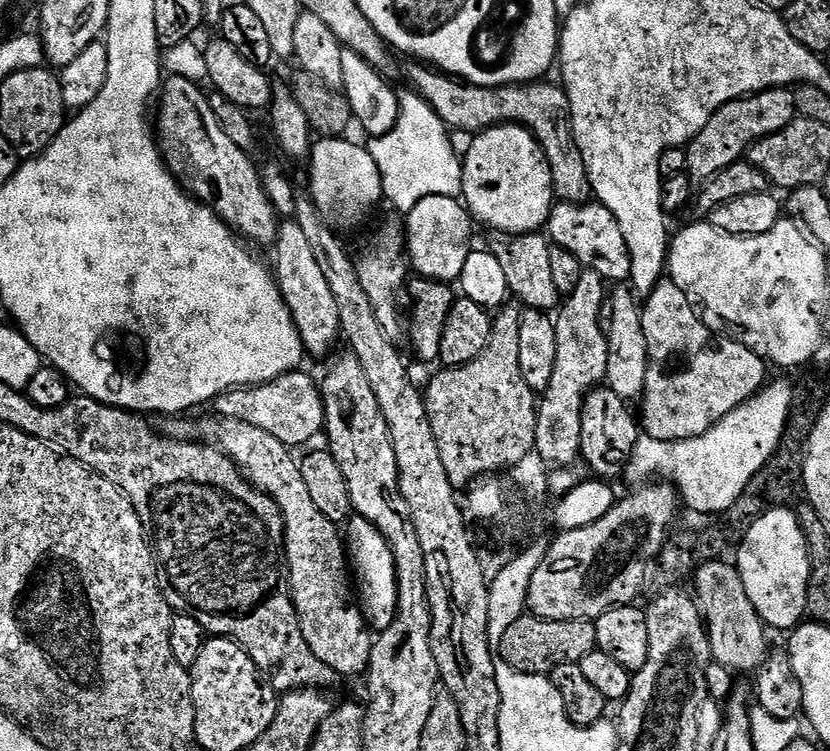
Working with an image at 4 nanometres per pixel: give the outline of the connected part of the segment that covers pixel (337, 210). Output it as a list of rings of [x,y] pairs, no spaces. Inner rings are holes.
[[[320,138],[312,145],[312,154],[306,161],[308,167],[307,195],[311,196],[324,219],[332,225],[333,229],[356,228],[379,204],[384,200],[384,187],[382,174],[378,174],[378,166],[369,154],[363,143],[355,144],[349,138]]]

